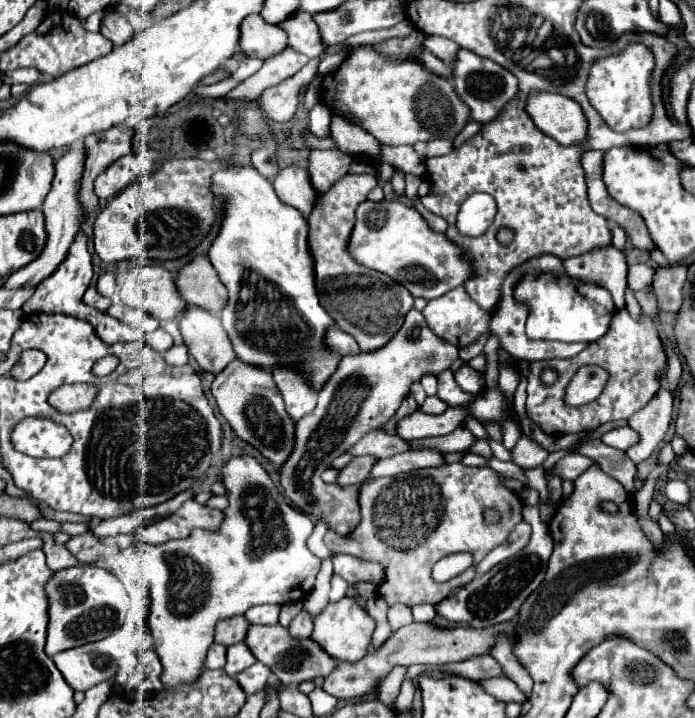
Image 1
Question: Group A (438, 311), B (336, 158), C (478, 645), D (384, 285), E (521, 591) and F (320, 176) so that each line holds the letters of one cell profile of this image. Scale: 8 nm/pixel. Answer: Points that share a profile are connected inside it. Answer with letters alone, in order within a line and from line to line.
A
B F
C
D
E

